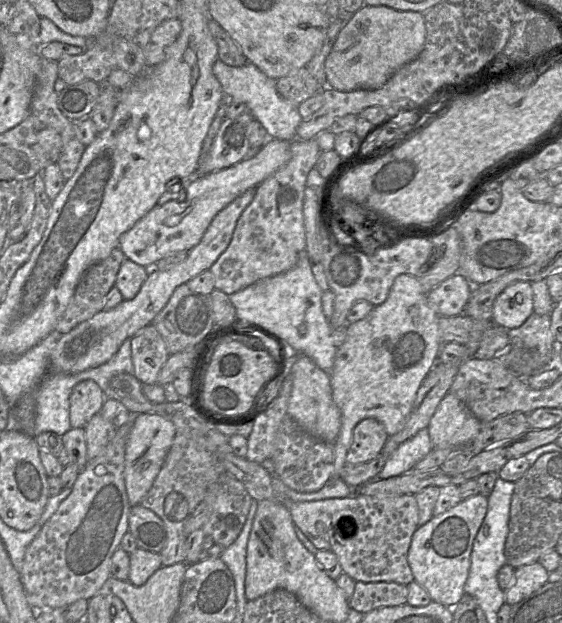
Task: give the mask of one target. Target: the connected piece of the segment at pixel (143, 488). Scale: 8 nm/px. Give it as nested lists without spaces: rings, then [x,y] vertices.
[[[154,413],[138,414],[128,437],[125,450],[124,481],[129,505],[140,505],[160,472],[177,433],[168,419]]]

